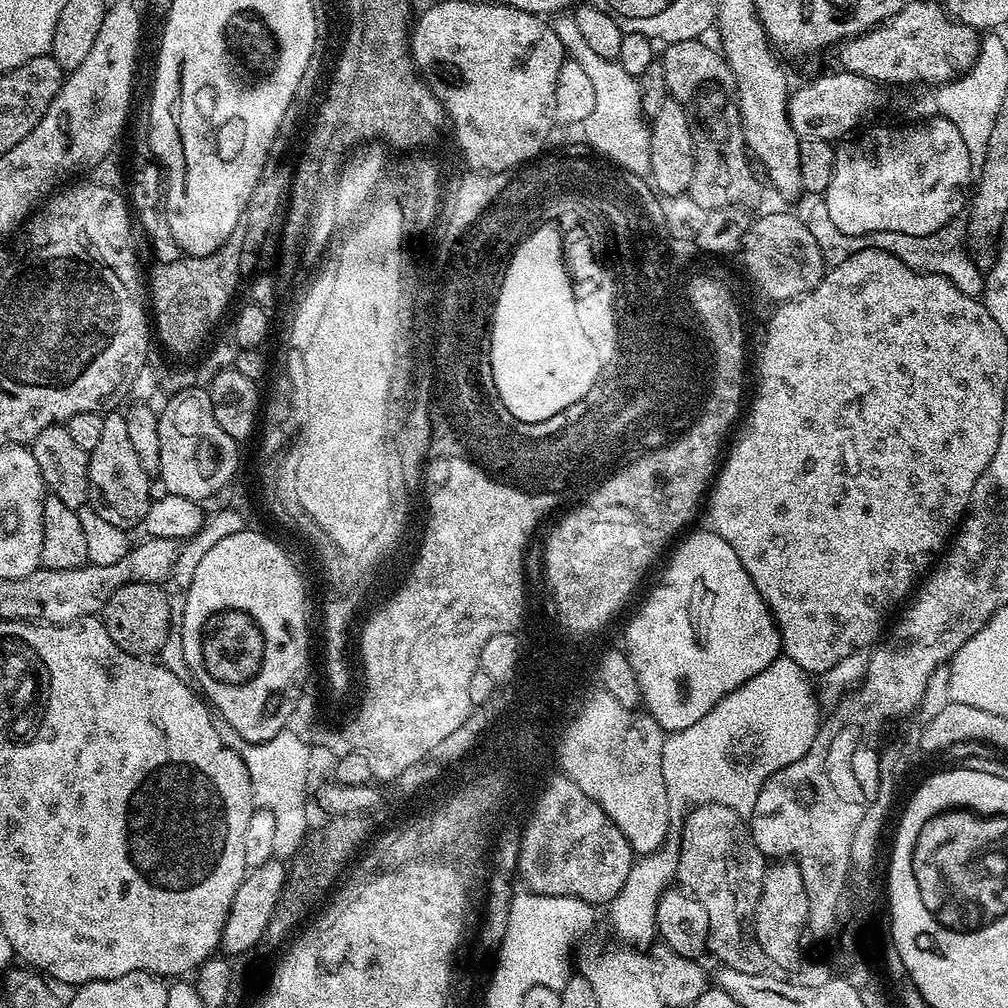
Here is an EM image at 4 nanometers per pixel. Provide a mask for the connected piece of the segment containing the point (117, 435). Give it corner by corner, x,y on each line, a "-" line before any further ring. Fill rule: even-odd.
110,411
102,422
102,435
98,446
88,453
88,504
110,526
125,530
143,525
148,505
154,499
154,491
148,485
150,474
138,462
130,434
126,430
126,418
123,411

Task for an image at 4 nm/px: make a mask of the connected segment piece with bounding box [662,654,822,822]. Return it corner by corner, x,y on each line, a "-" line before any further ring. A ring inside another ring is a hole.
781,654
762,674
754,674
738,690
723,696
702,718
681,732
673,732
662,746
662,778
666,778
666,798
668,814
673,821
683,821
689,811
698,804
717,804
730,806
739,816
748,818
756,811
758,794
762,786
778,770
798,762
810,750
822,723
822,705
817,689
812,688
813,677
798,662

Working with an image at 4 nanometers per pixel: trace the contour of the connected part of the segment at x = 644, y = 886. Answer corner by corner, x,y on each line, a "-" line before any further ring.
668,842
657,852
641,856
633,863
630,875
626,878
626,886
618,890
618,894
606,908
609,918
612,919
612,932
617,936
615,938
617,941
633,949
644,950
657,939
656,906
660,901
660,895
673,887
679,856
679,847
675,843

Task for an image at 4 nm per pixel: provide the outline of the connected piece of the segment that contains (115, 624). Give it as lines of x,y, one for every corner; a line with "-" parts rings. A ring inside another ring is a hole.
159,583
126,584
114,590
106,602
102,619
106,626
106,634
121,650
131,656
141,658
155,657
155,652
168,640
168,631
174,628
174,612
168,596
163,592

